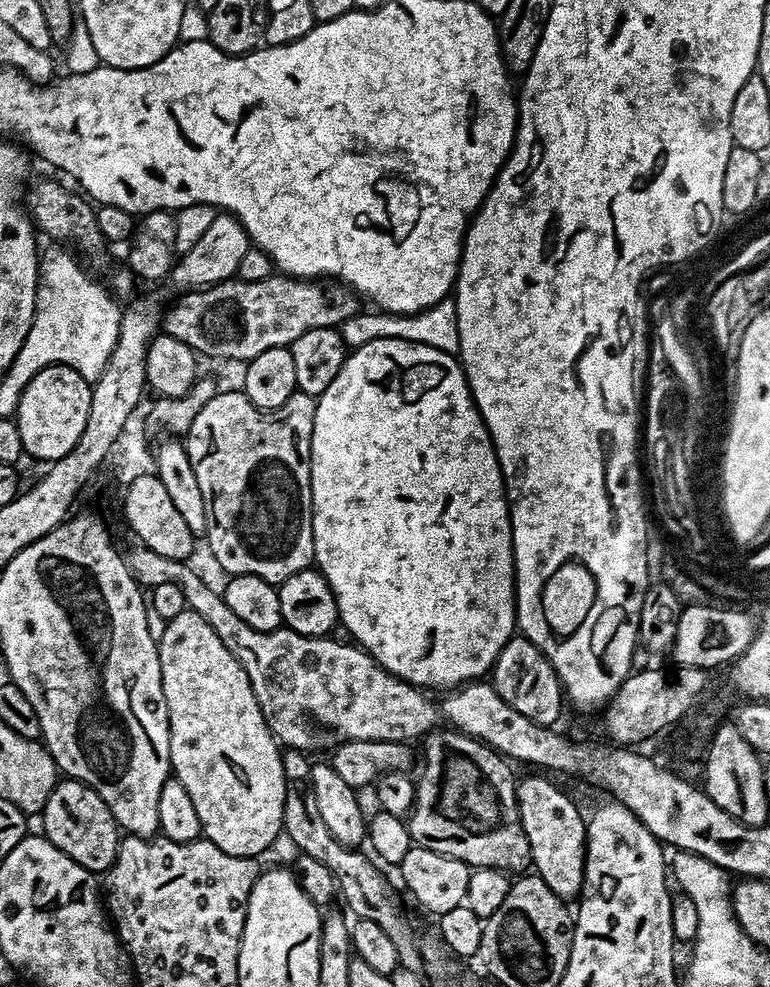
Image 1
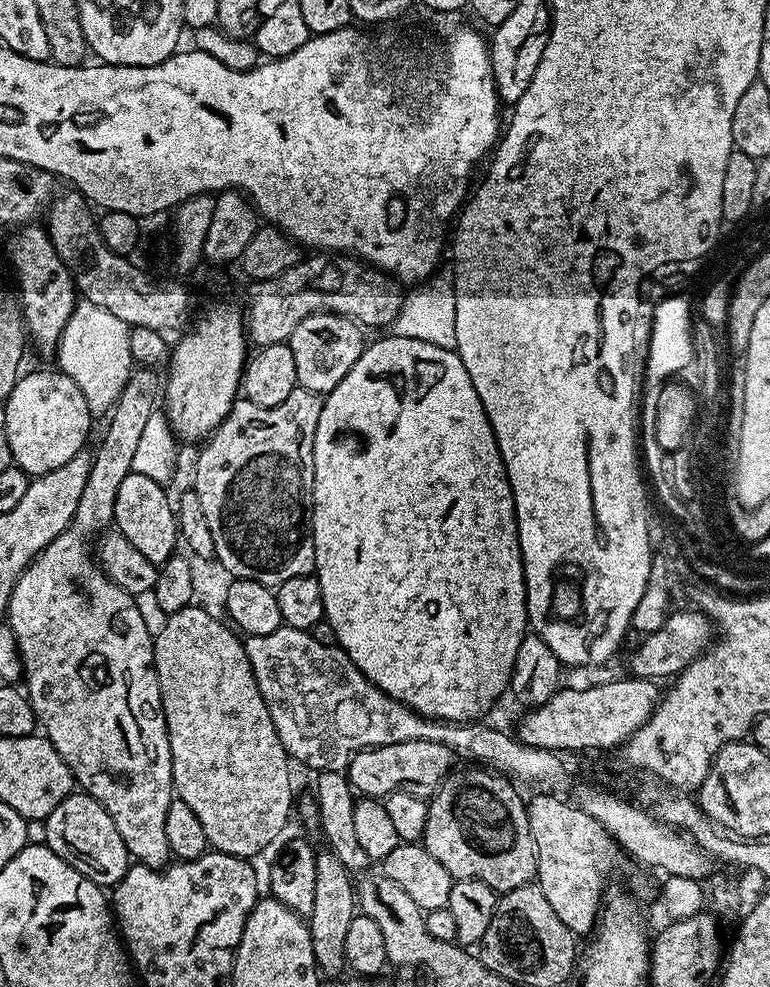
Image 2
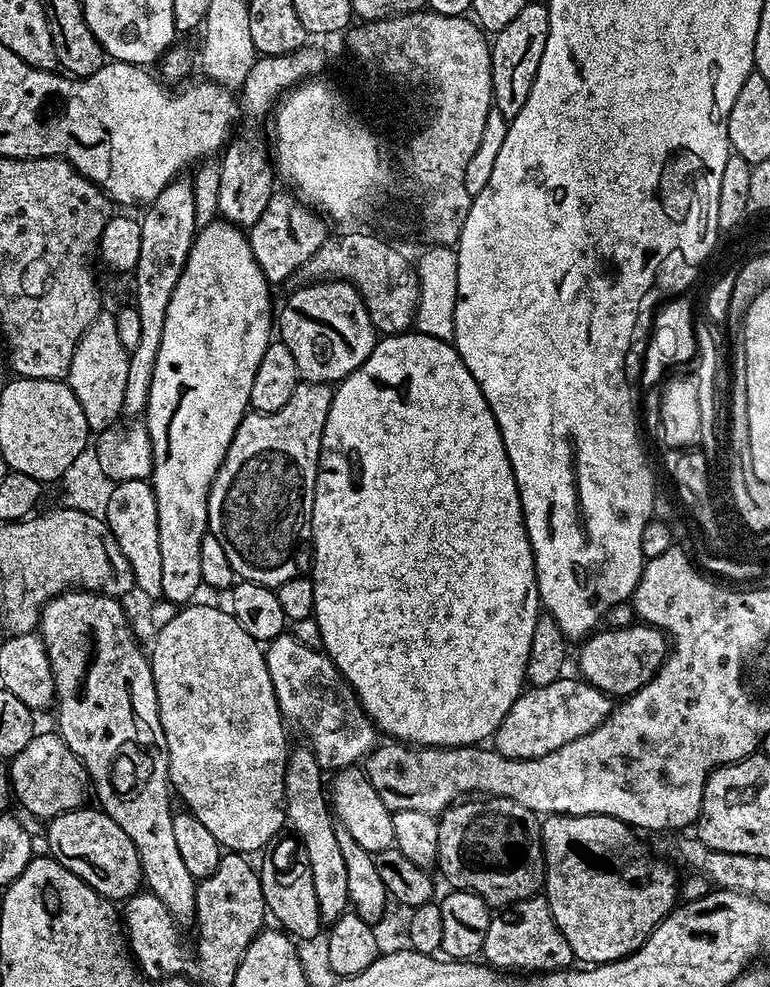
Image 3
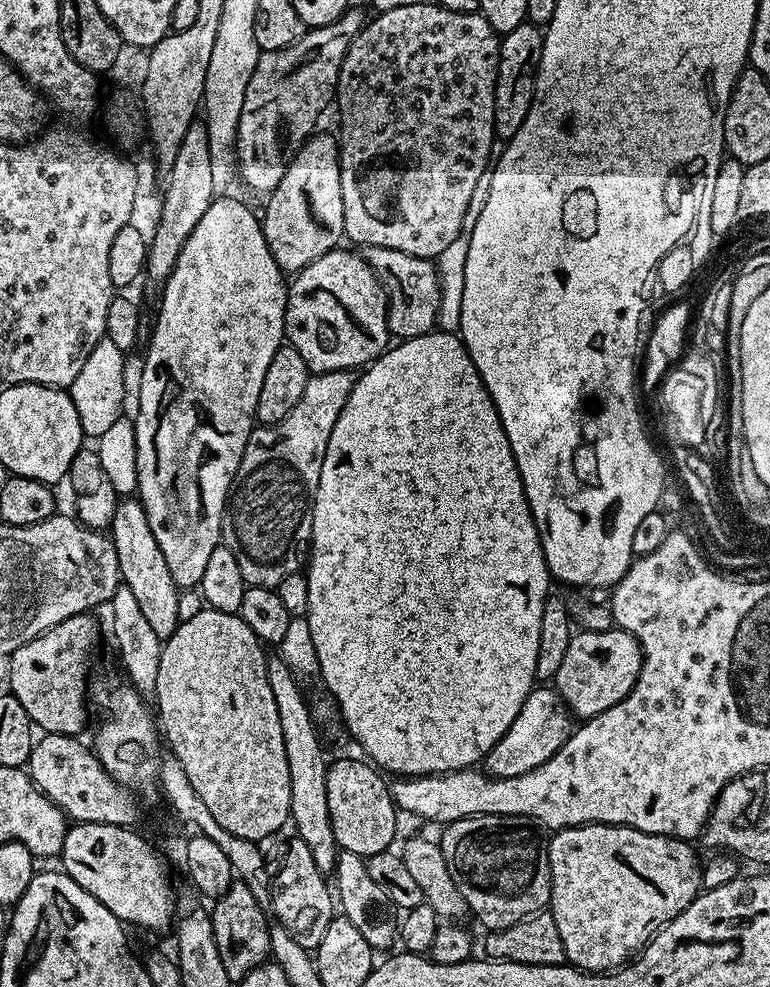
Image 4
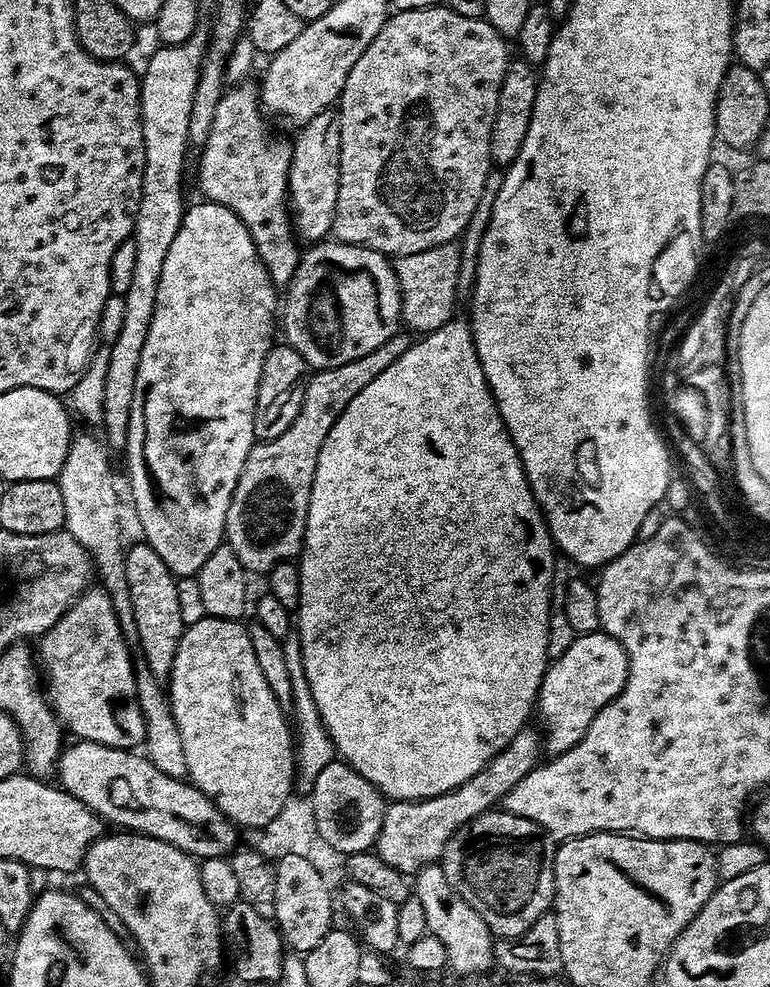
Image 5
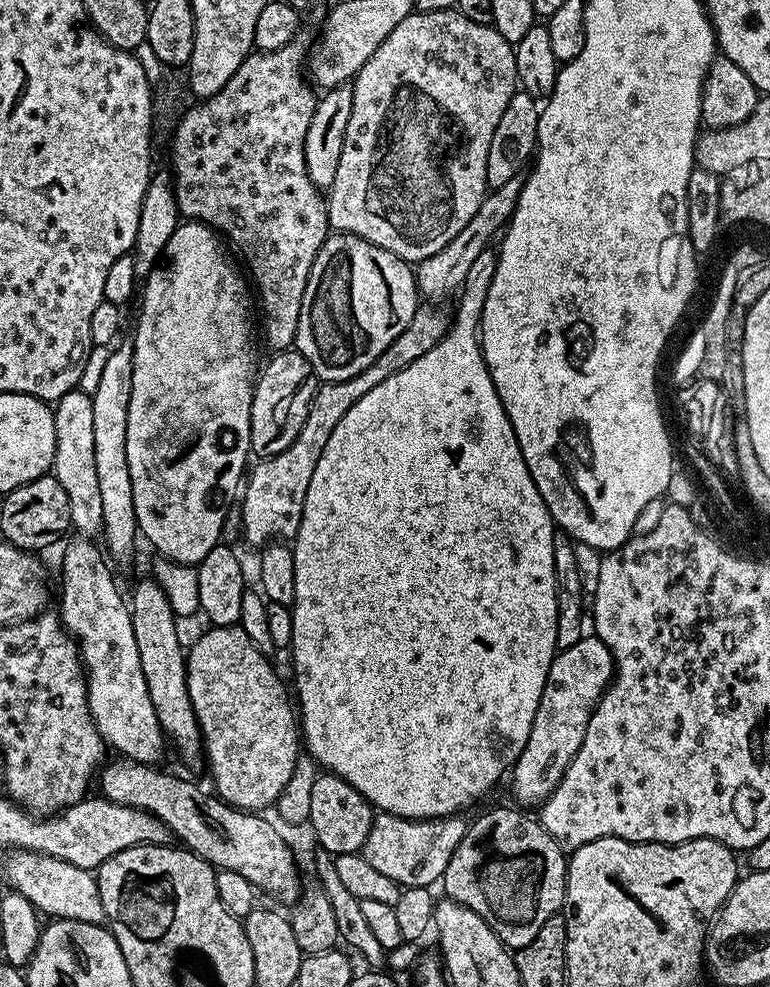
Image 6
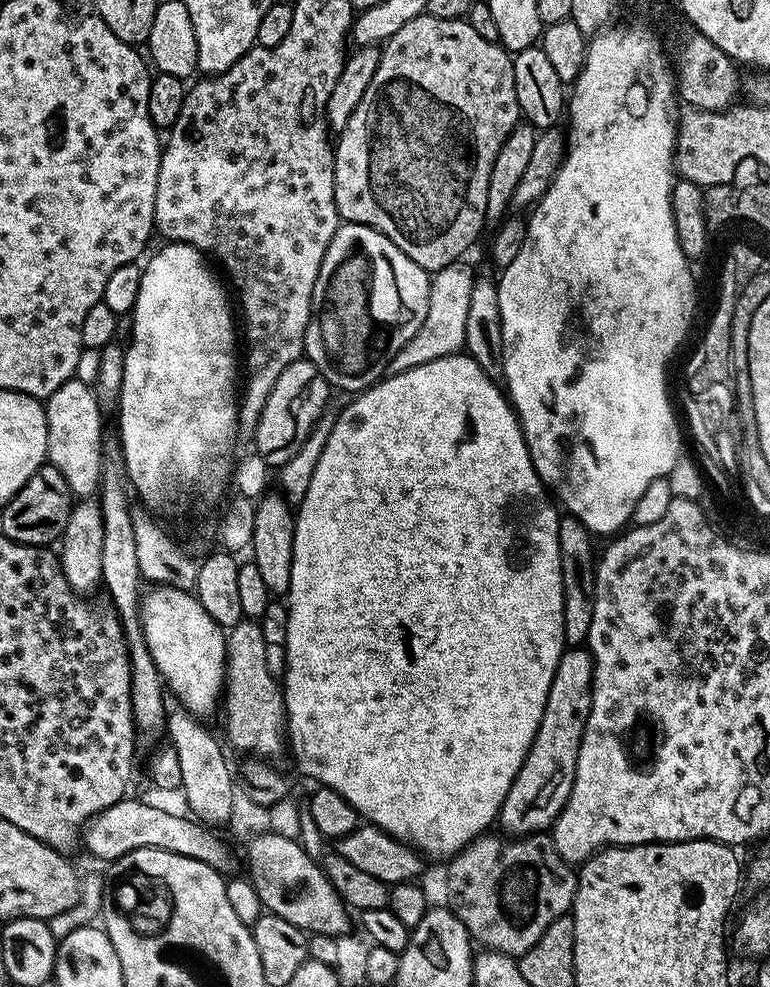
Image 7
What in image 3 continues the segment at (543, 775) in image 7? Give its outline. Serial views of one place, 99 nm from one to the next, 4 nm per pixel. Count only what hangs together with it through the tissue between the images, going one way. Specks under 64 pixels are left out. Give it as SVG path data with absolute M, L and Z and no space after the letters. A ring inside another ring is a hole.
M635 622L628 628L605 627L603 630L597 630L591 633L579 648L579 675L613 698L627 698L646 682L650 682L652 675L664 665L670 651L670 641L659 628Z

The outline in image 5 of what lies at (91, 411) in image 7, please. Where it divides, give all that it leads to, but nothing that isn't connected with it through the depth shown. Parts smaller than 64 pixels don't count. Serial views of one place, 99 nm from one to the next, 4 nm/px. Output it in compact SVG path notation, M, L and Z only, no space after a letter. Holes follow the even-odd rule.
M77 431L66 450L66 462L62 462L58 477L62 502L66 506L64 528L88 551L95 575L102 577L101 587L111 598L121 632L128 640L132 640L137 634L137 623L134 621L133 602L126 579L126 543L120 533L120 496L116 493L116 476L108 461L109 449L105 441L99 435L96 436Z

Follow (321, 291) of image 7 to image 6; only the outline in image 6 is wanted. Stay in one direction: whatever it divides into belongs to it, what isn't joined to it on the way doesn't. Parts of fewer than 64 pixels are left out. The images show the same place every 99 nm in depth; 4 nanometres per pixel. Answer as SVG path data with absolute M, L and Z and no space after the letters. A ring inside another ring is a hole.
M349 232L329 235L310 266L295 351L308 359L321 381L354 378L410 326L417 307L416 274L409 261L374 246L363 236Z

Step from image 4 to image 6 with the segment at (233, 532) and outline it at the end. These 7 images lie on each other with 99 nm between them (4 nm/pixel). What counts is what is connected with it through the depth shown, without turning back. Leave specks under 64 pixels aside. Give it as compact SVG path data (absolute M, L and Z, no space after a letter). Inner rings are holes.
M440 306L417 307L414 318L400 337L362 374L354 374L354 378L324 382L317 387L310 410L306 414L306 422L302 422L302 430L298 430L298 438L282 450L282 454L265 456L251 465L242 488L240 504L240 524L244 527L244 536L255 546L263 546L273 542L288 542L293 539L302 522L302 510L306 502L306 490L310 490L310 478L314 478L314 466L318 466L318 458L322 458L322 450L326 450L326 442L330 434L334 434L334 426L342 422L342 414L362 398L362 394L370 394L378 382L386 382L390 374L398 374L414 358L422 358L430 346L438 346L438 342L450 327L449 313L444 313Z

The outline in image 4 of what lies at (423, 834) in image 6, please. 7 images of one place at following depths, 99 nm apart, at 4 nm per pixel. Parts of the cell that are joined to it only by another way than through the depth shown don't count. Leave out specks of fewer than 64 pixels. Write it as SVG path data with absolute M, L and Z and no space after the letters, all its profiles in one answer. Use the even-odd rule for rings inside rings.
M533 687L526 702L522 702L522 710L518 710L518 718L510 722L510 730L506 730L506 734L502 734L502 738L498 738L498 742L494 742L492 749L484 755L483 771L496 778L526 774L547 762L568 741L573 731L574 717L555 687Z

